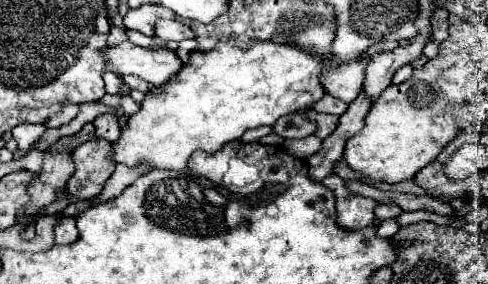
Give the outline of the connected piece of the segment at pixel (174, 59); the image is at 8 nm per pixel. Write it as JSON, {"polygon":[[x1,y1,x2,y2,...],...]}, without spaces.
{"polygon":[[122,42,116,48,104,50,102,54,108,60,106,70,120,76,126,74,140,76,152,86,168,82,168,78,184,66,176,50,170,50,168,46,162,44,136,46,132,42]]}

